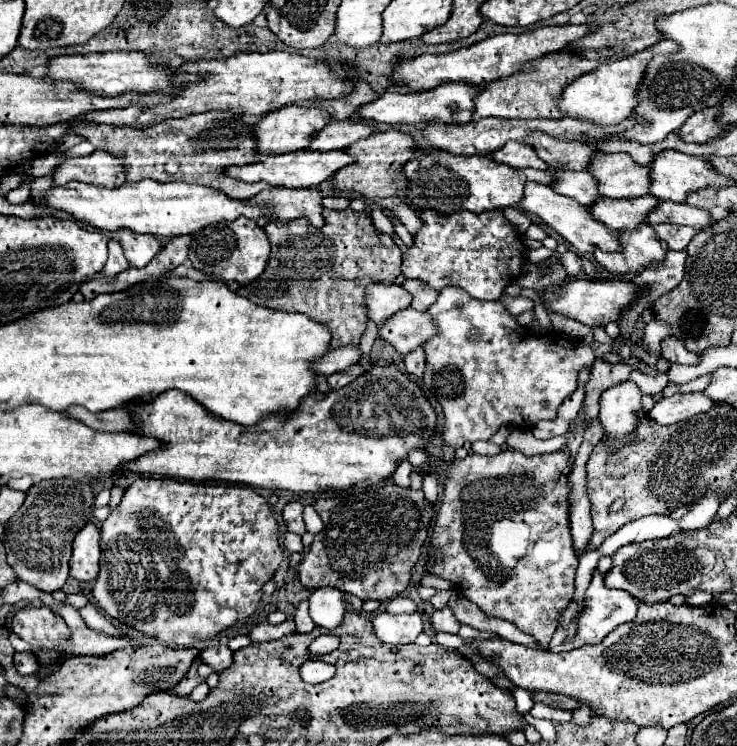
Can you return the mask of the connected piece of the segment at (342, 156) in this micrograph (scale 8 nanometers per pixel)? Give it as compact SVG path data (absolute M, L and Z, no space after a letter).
M292 151L292 153L284 153L284 155L268 155L268 159L262 159L260 163L252 163L252 165L244 165L244 167L228 167L226 173L234 179L246 181L246 183L254 183L254 181L266 181L270 185L282 185L282 187L308 187L314 189L324 181L332 181L336 169L342 169L350 163L354 163L356 159L352 155L348 155L346 151Z

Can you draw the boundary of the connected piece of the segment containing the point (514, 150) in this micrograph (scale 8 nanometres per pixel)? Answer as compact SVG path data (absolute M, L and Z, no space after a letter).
M508 141L502 149L494 151L492 157L494 157L498 163L504 163L504 165L510 165L510 167L516 167L516 169L522 169L522 167L550 169L550 167L536 155L536 151L534 151L530 145L524 145L524 143L518 143L518 141Z

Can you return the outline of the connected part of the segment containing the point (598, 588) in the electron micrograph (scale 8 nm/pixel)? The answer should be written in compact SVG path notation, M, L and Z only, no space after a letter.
M595 569L590 585L584 595L584 609L582 609L582 613L578 617L578 623L576 623L576 635L574 635L573 639L566 639L561 645L553 647L551 651L563 653L583 645L596 645L596 643L600 643L618 625L630 623L636 617L636 607L638 607L638 601L630 593L620 591L620 589L604 587L603 580L600 578L600 572Z

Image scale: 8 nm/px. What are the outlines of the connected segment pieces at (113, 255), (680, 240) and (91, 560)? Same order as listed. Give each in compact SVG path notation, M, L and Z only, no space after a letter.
M108 241L108 261L106 261L104 269L102 269L102 275L112 277L112 275L118 275L118 273L126 271L128 267L130 265L128 265L124 253L122 253L120 243L118 241Z
M666 223L652 225L652 227L654 227L656 235L658 235L660 239L664 239L664 241L668 243L668 247L670 247L670 249L676 249L676 251L686 249L686 247L688 247L688 243L690 243L690 239L692 239L692 235L696 235L696 233L698 233L698 231L692 227L678 227L678 225Z
M94 523L82 527L72 543L70 577L76 581L94 581L100 561L100 529Z

